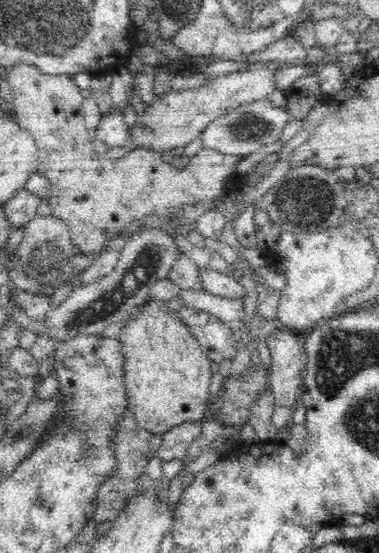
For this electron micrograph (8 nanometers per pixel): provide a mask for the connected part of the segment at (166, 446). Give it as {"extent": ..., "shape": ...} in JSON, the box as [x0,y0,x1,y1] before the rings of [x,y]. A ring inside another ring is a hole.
{"extent":[155,421,202,461],"shape":[[[184,421],[163,434],[163,440],[155,456],[164,461],[180,460],[196,438],[202,434],[202,421]]]}

